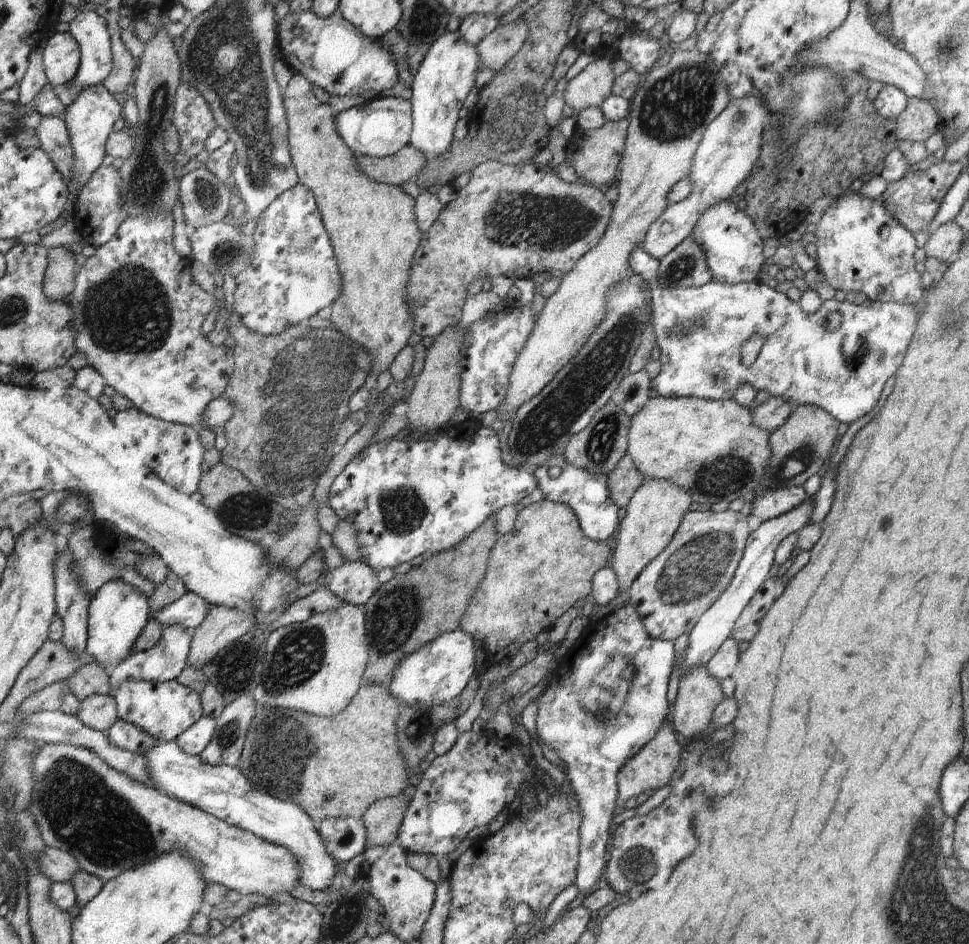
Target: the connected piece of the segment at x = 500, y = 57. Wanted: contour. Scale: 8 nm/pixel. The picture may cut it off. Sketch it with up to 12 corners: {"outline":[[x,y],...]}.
{"outline":[[524,19],[498,25],[476,45],[485,67],[499,71],[520,54]]}

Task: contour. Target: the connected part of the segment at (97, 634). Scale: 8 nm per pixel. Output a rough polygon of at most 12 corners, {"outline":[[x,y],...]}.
{"outline":[[122,579],[88,609],[85,650],[110,669],[131,654],[148,597]]}

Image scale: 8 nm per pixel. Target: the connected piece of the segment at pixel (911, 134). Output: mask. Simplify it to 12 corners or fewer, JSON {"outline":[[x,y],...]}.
{"outline":[[910,97],[896,118],[900,141],[924,141],[940,118],[926,99]]}

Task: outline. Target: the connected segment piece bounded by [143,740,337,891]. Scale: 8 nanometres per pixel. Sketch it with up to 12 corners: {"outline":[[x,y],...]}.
{"outline":[[174,741],[143,754],[156,790],[275,845],[300,884],[328,891],[337,862],[297,804],[238,766]]}

